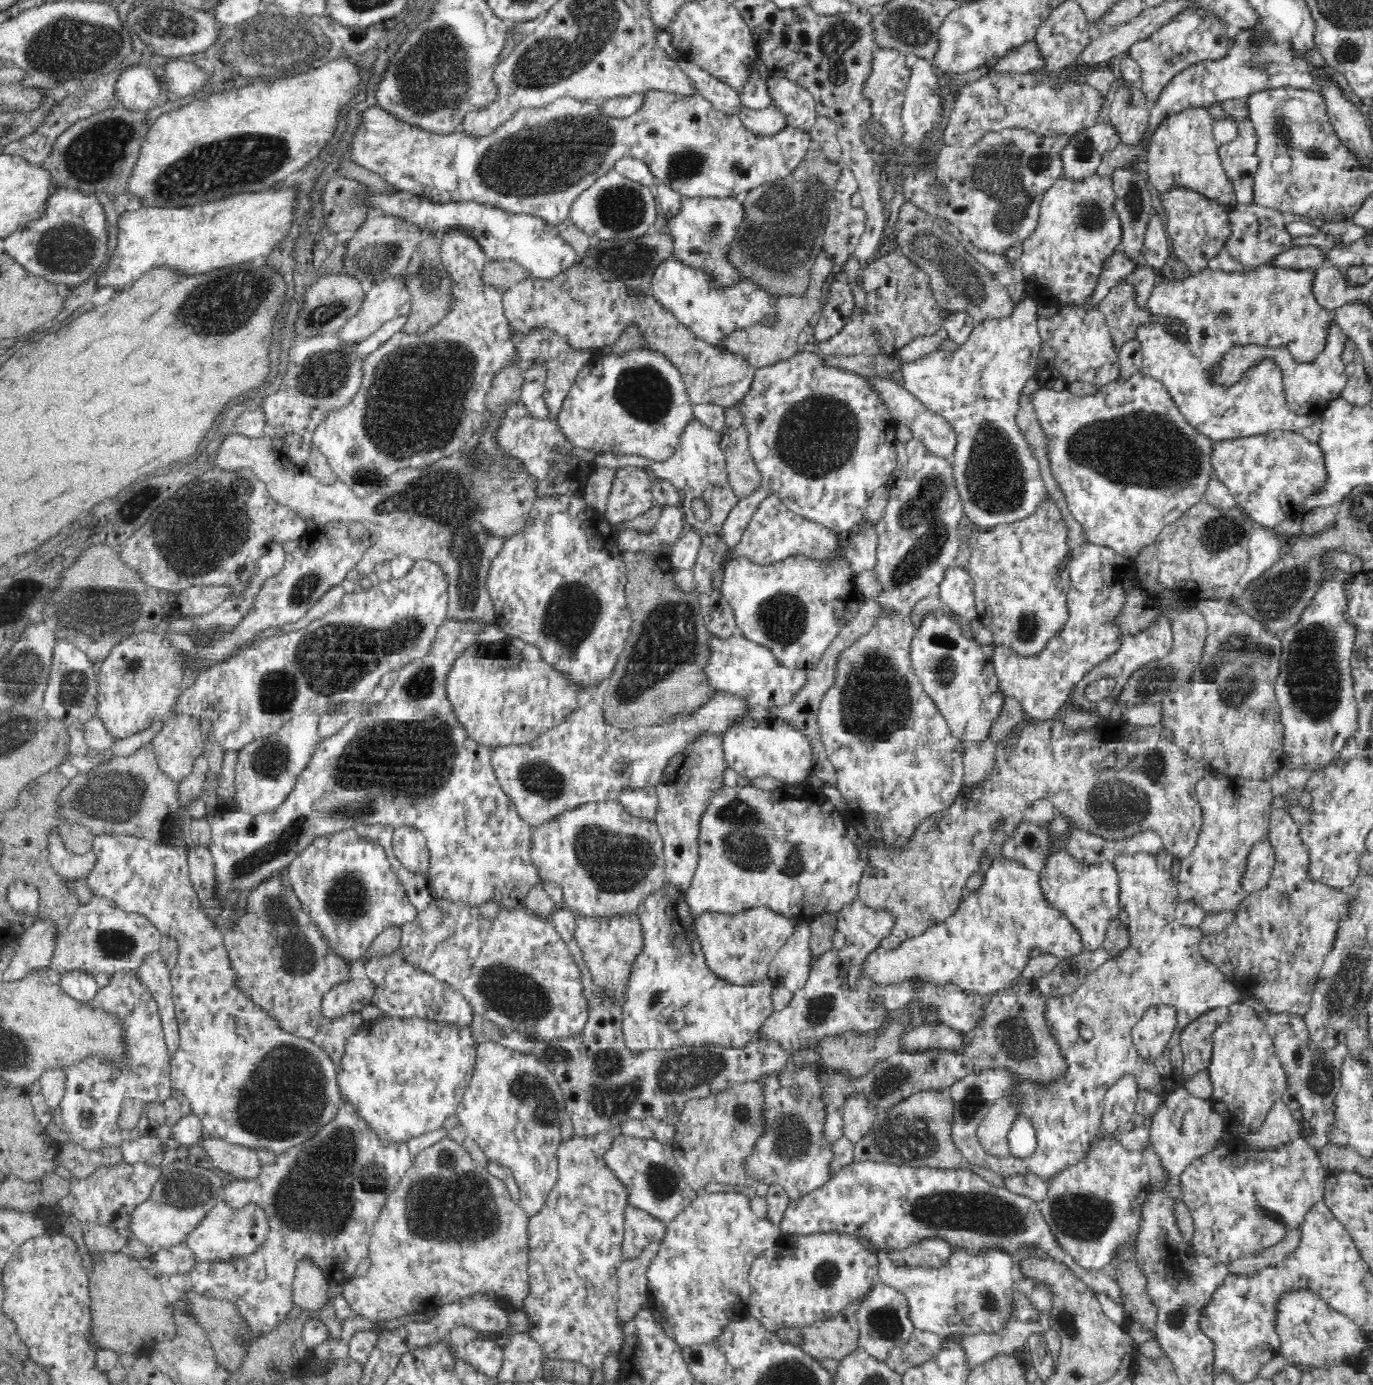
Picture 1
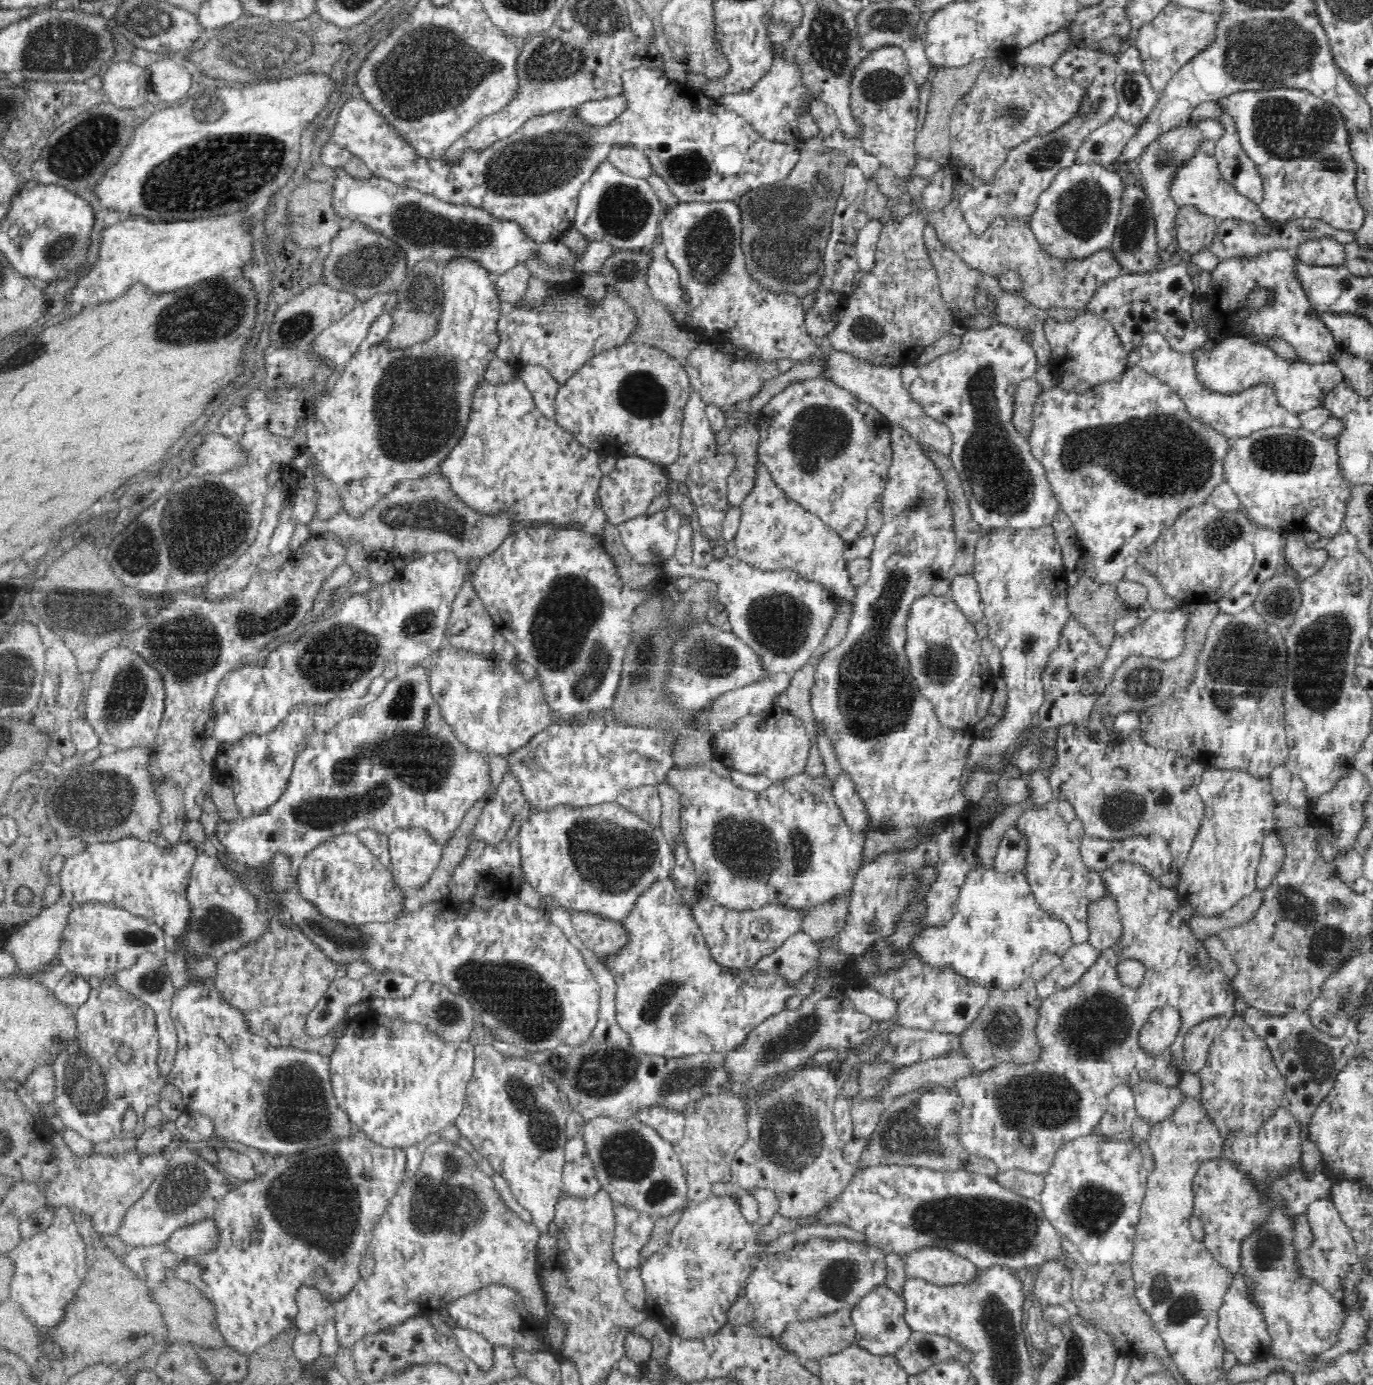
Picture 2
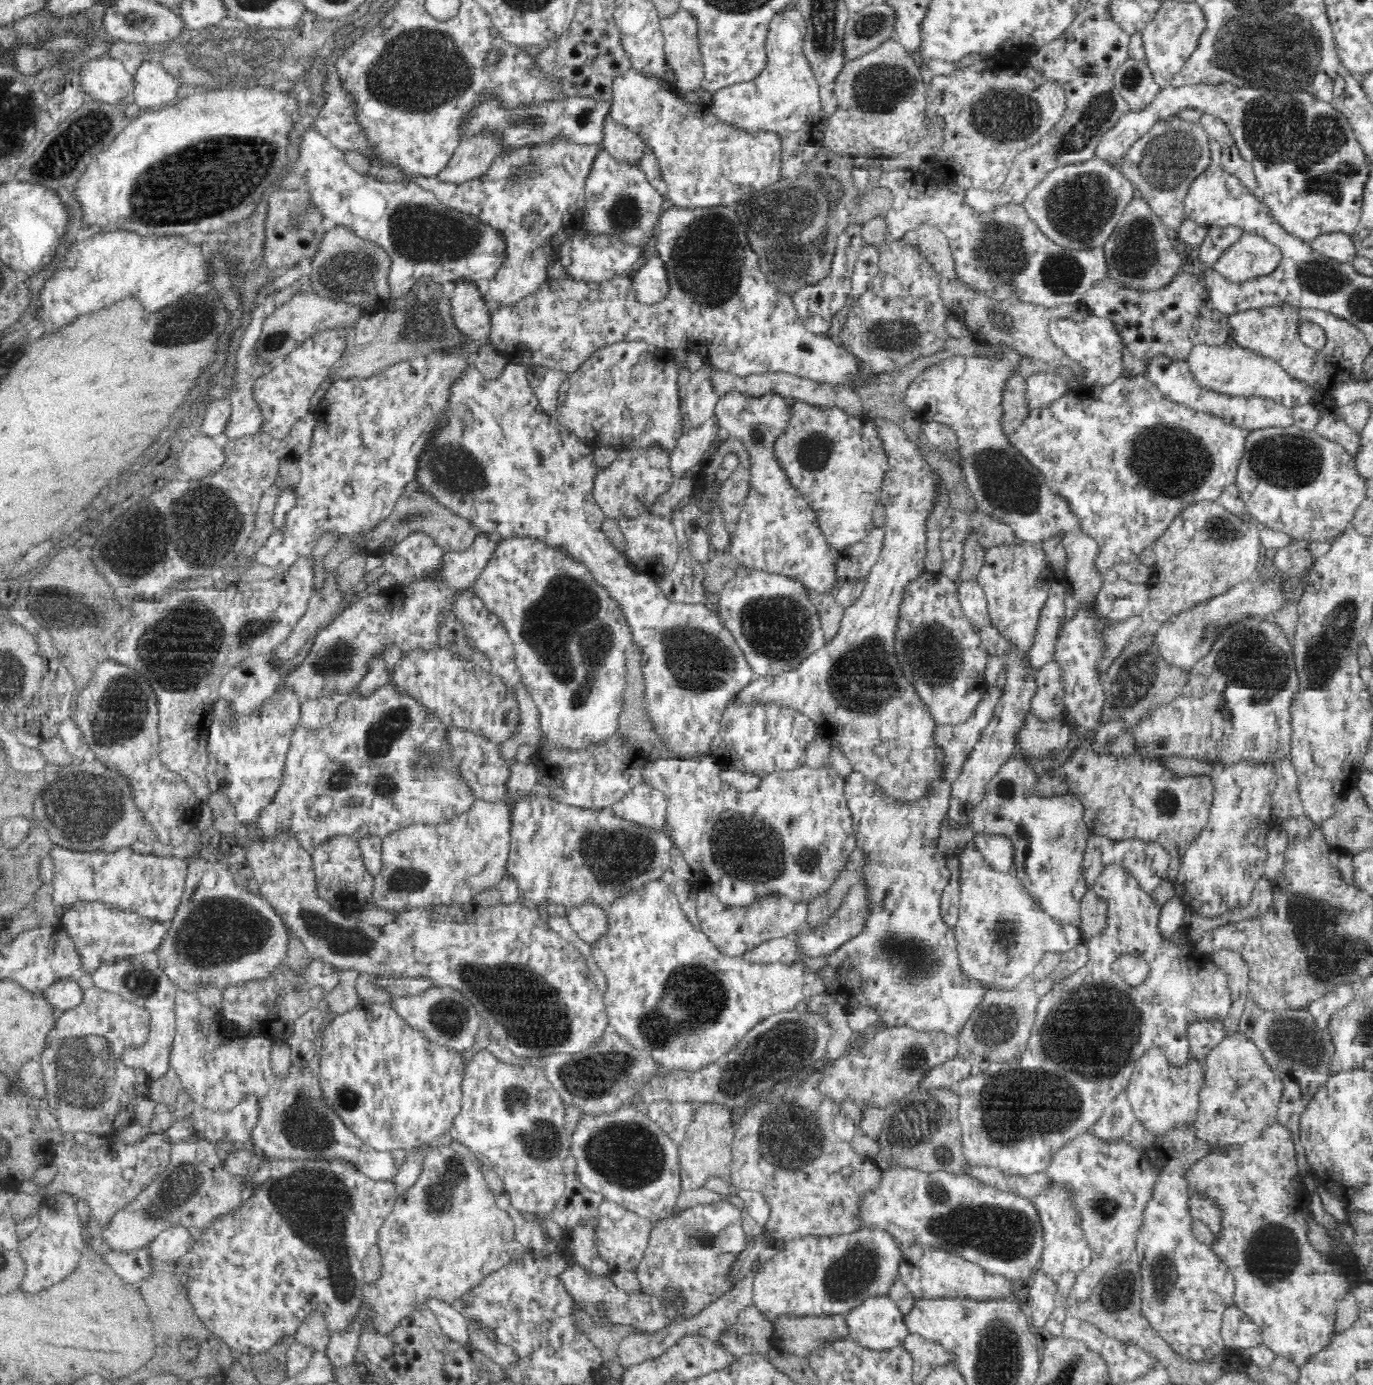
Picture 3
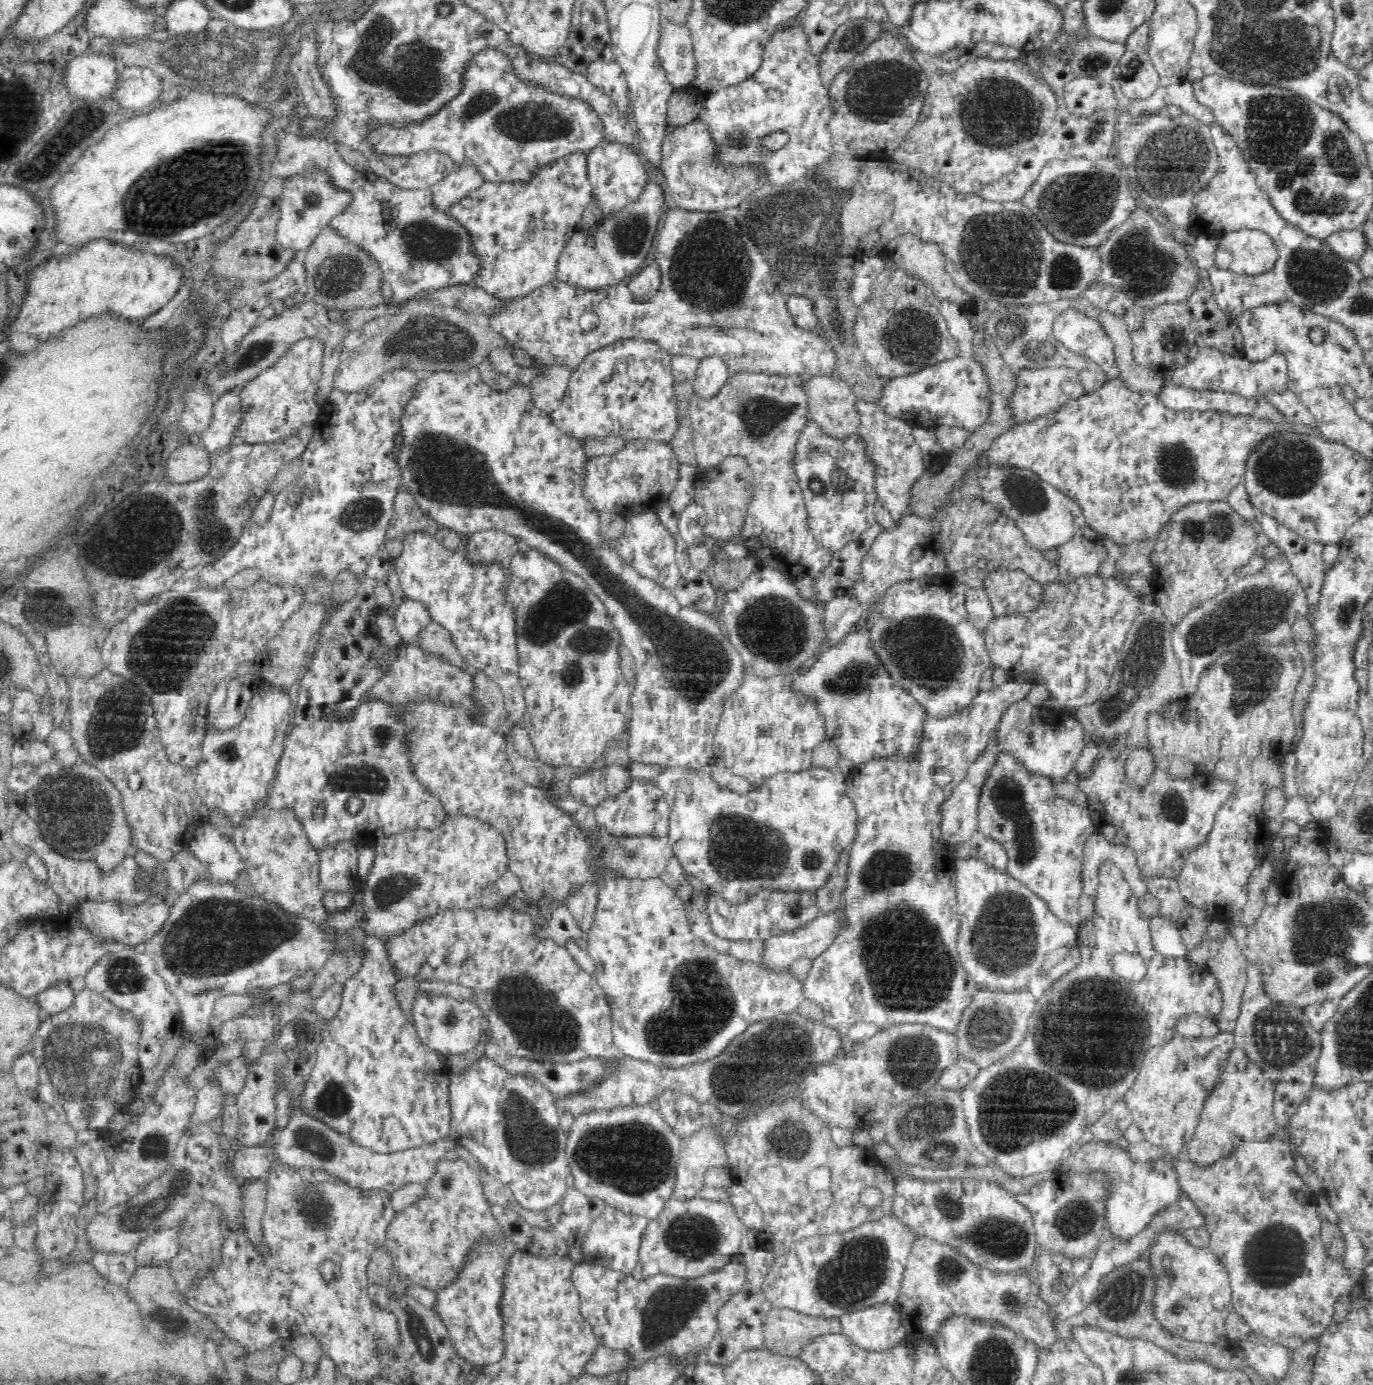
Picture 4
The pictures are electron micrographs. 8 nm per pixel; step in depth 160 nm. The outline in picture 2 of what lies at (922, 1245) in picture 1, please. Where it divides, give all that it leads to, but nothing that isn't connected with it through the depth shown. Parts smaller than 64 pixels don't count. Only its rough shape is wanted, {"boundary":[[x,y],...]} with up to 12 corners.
{"boundary":[[922,1247],[902,1259],[907,1279],[966,1286],[979,1278],[970,1260]]}

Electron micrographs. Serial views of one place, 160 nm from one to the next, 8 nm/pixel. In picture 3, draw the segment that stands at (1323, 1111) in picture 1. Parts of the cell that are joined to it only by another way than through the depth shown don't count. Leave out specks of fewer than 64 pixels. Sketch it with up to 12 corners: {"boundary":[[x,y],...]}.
{"boundary":[[1245,1004],[1238,1033],[1283,1084],[1288,1129],[1311,1193],[1299,1118],[1329,1077],[1334,1045],[1306,1009]]}

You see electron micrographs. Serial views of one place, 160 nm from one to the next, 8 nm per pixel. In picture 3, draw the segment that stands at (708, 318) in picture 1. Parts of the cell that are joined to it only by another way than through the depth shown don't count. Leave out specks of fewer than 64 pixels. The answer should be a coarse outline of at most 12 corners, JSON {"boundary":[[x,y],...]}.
{"boundary":[[657,256],[630,279],[640,303],[657,303],[669,291]]}

